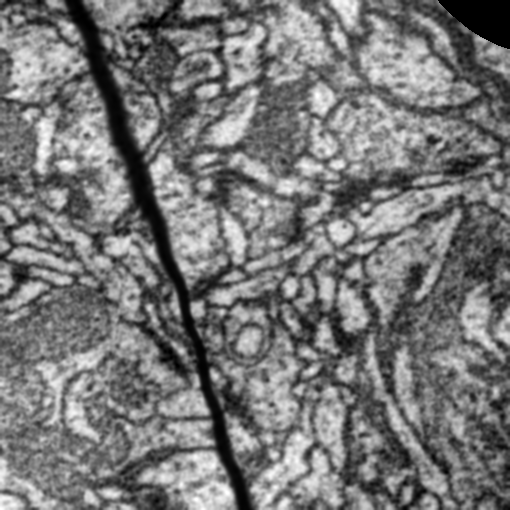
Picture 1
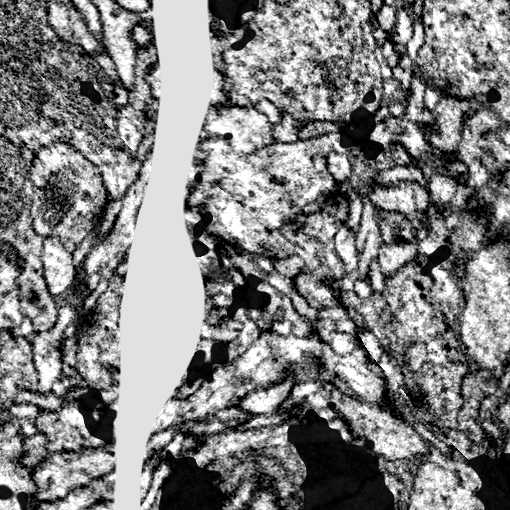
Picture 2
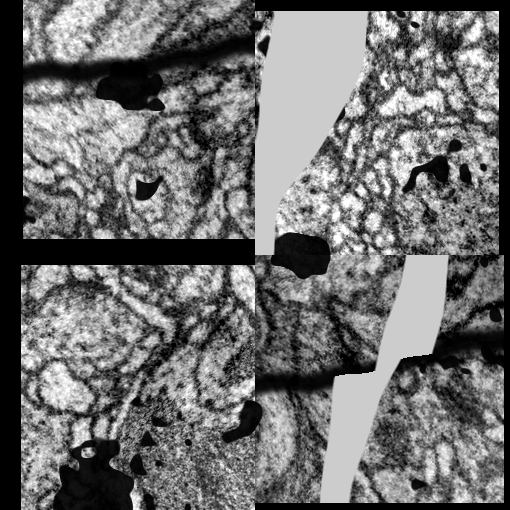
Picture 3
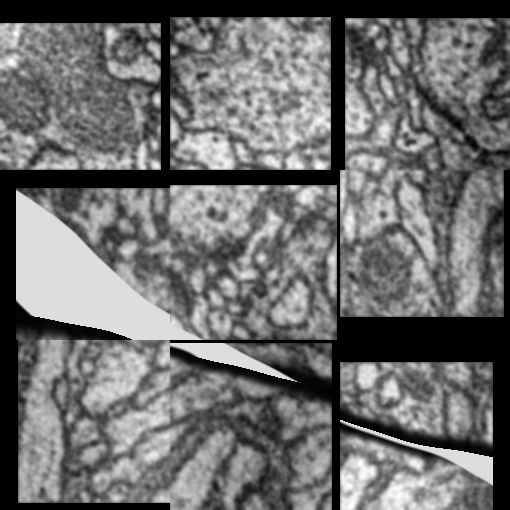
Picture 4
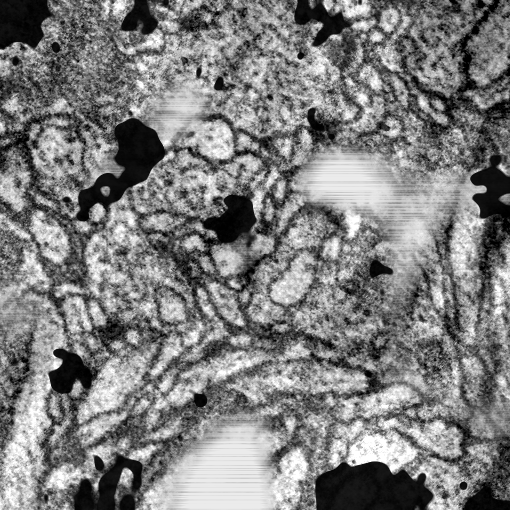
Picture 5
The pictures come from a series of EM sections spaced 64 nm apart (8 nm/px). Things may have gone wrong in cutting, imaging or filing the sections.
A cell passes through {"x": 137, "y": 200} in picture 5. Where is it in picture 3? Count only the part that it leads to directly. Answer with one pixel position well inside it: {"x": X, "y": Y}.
{"x": 79, "y": 324}

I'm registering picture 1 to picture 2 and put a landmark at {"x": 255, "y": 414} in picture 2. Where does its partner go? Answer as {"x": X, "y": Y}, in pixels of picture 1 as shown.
{"x": 364, "y": 333}

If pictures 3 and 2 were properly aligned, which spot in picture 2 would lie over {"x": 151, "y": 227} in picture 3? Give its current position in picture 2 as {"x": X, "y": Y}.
{"x": 218, "y": 292}

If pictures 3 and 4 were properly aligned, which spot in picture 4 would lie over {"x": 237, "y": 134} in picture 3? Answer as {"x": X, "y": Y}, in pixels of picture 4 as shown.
{"x": 90, "y": 358}

